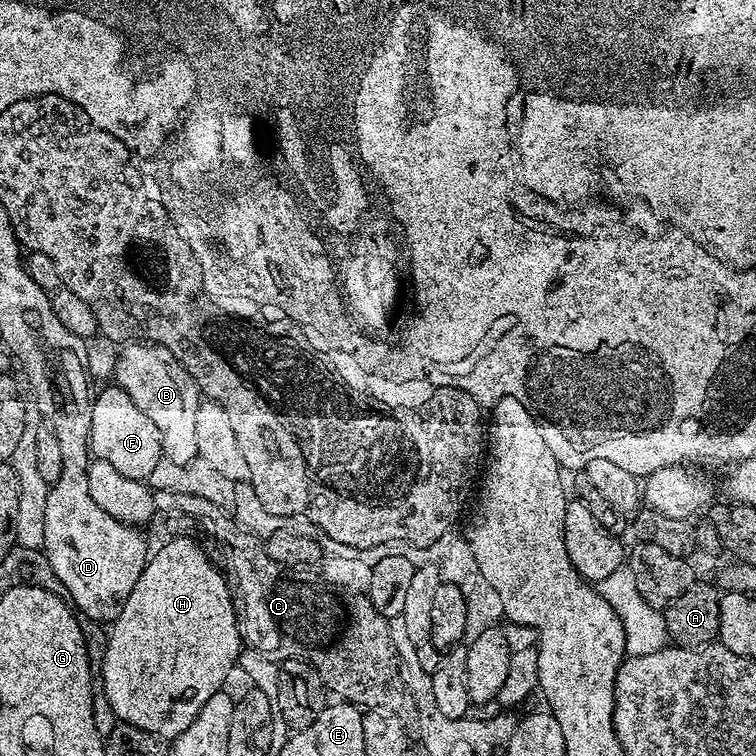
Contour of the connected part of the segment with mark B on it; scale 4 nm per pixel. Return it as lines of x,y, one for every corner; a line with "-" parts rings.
132,342
120,352
116,360
115,383
126,394
130,394
134,406
158,426
162,438
163,459
179,464
191,464
198,457
196,440
196,416
202,399
200,389
192,380
192,375
170,354
168,348
147,342

